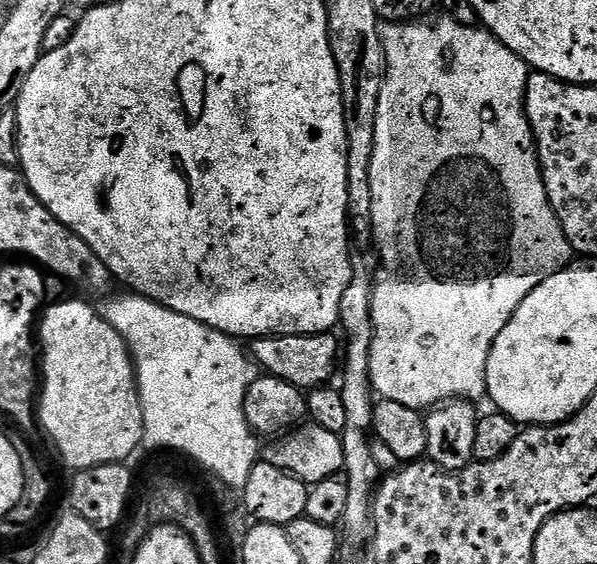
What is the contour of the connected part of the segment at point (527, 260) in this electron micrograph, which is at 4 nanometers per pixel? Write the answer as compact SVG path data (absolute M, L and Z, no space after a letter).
M451 18L443 19L437 24L388 22L381 27L380 41L384 47L386 67L374 126L374 158L370 158L370 231L376 235L375 251L380 267L378 283L372 294L372 325L376 331L372 343L372 386L377 397L402 402L402 406L417 410L431 410L449 400L479 401L479 396L483 397L488 387L486 366L498 334L502 334L506 322L510 322L526 297L574 256L573 246L550 206L540 173L540 160L536 157L532 128L528 125L528 115L524 113L524 90L530 75L528 65L483 27L471 28Z

